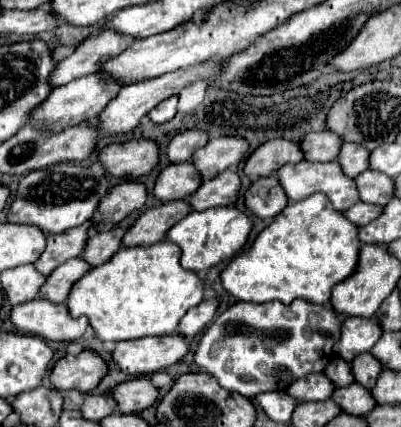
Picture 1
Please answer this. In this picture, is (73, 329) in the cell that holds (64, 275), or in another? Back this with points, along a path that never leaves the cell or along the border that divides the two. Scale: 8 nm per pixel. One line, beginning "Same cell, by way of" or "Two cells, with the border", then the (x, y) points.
Two cells, with the border (38, 297), (43, 298), (43, 300), (48, 300), (50, 303), (53, 304), (64, 303)

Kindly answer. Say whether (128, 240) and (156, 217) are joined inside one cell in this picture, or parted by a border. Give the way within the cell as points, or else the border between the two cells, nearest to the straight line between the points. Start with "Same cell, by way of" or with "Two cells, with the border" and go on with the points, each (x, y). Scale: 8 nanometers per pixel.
Same cell, by way of (139, 224)

